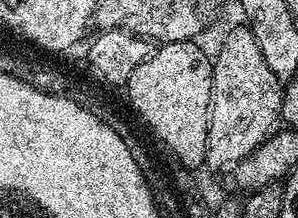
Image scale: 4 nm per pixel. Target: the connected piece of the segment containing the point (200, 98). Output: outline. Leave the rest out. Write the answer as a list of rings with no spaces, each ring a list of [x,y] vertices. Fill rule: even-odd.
[[[196,41],[167,42],[158,45],[131,72],[127,83],[133,110],[149,125],[148,133],[169,142],[177,150],[176,161],[185,166],[205,166],[207,124],[211,104],[213,58],[197,47]]]

